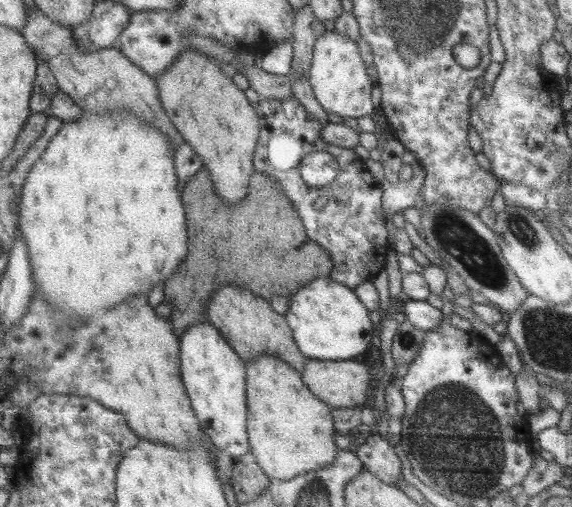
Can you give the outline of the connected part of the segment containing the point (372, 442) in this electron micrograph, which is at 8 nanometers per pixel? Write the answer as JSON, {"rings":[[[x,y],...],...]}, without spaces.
{"rings":[[[380,434],[367,436],[362,444],[356,448],[358,459],[362,467],[387,484],[398,487],[400,473],[400,460],[394,453],[389,439],[384,440]]]}

